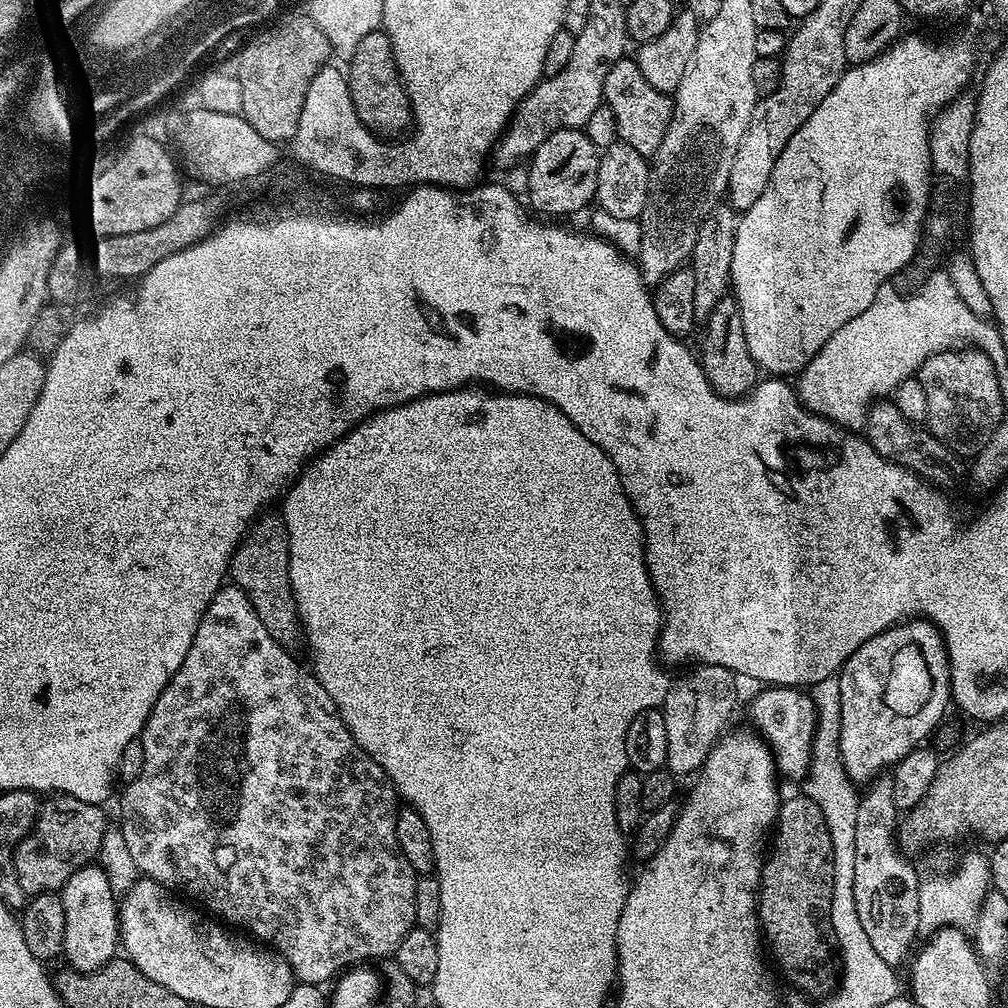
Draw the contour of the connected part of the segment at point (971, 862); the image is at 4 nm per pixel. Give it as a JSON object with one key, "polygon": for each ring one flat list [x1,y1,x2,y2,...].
{"polygon":[[968,852,960,865,945,876,921,879,918,902,920,906,920,927,931,934,937,928,971,929,976,923,980,908,989,899,992,888,992,865,989,857,980,852]]}

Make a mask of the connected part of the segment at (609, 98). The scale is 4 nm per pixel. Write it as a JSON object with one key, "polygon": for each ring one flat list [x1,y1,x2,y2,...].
{"polygon":[[625,58,610,66,610,74,606,74,604,83,603,103,614,110,618,140,634,147,642,156,655,156,658,146,662,146,662,138,666,138,674,100,669,93,654,90,654,86,650,86,650,82,642,78,642,70,638,70,635,59]]}

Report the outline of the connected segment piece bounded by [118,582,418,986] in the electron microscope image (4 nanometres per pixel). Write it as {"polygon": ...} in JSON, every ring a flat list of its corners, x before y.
{"polygon":[[228,582,216,591,206,614,202,614,194,642,190,642,190,650,186,650,186,658,182,658,182,666,178,666,166,690,158,694,158,702,154,702,154,710,150,710,150,718,146,718,146,726,140,731,138,739,142,742,146,762,142,762,142,774,123,785,118,827,122,838,126,838,126,847,141,877,171,886,177,893,185,892,180,893,185,897,193,896,188,898,197,905,205,904,213,912,209,912,213,917,229,925,241,924,248,931,245,933,280,953,299,983,324,986,349,966,376,962,395,953,416,923,414,894,418,874,410,862,406,862,406,854,402,854,398,846,396,787,390,782,386,770,382,770,382,766,354,742,330,694,326,694,315,675,288,652,291,651,285,645,270,638,266,626,262,626,258,614,252,609,250,598,240,587]]}

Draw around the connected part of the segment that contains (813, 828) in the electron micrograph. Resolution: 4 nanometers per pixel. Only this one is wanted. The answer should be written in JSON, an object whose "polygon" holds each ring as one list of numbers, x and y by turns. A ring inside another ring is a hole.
{"polygon":[[797,794,783,801,776,816,770,851,760,875,758,911,763,939,772,947,772,956,788,975,793,989,809,998,824,998,838,984,838,949,834,922,830,922,830,898,834,894,834,846,830,846,830,830,826,830,826,818,818,810,818,802,809,796]]}

